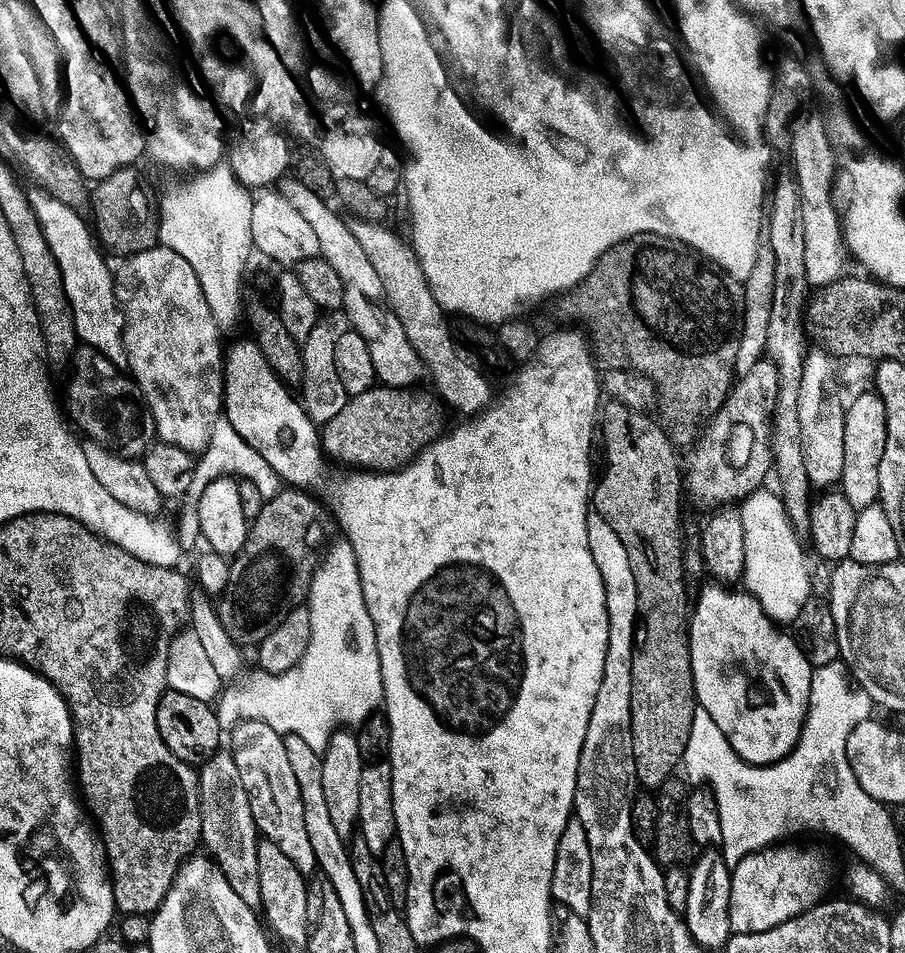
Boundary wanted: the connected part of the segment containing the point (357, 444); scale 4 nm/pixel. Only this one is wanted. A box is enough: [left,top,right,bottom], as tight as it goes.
[323,386,445,474]

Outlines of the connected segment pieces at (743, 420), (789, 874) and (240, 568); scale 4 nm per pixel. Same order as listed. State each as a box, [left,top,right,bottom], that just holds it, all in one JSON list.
[[686,358,780,510],[730,846,828,936],[216,488,330,648]]

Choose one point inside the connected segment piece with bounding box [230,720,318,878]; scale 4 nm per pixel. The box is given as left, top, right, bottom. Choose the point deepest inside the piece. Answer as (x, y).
(259, 751)

